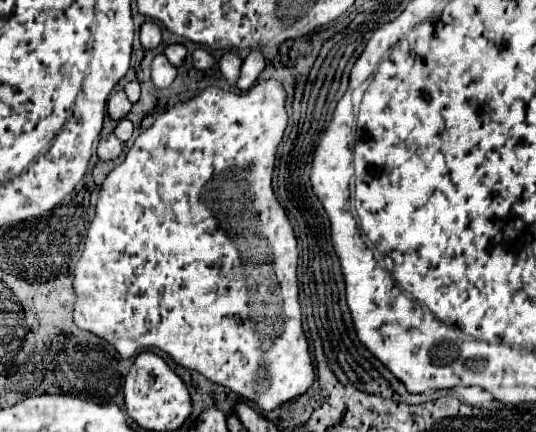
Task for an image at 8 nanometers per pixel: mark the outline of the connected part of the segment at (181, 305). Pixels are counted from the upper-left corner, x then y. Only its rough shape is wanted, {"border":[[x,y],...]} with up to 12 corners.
{"border":[[276,79],[134,141],[76,325],[272,411],[314,383]]}

